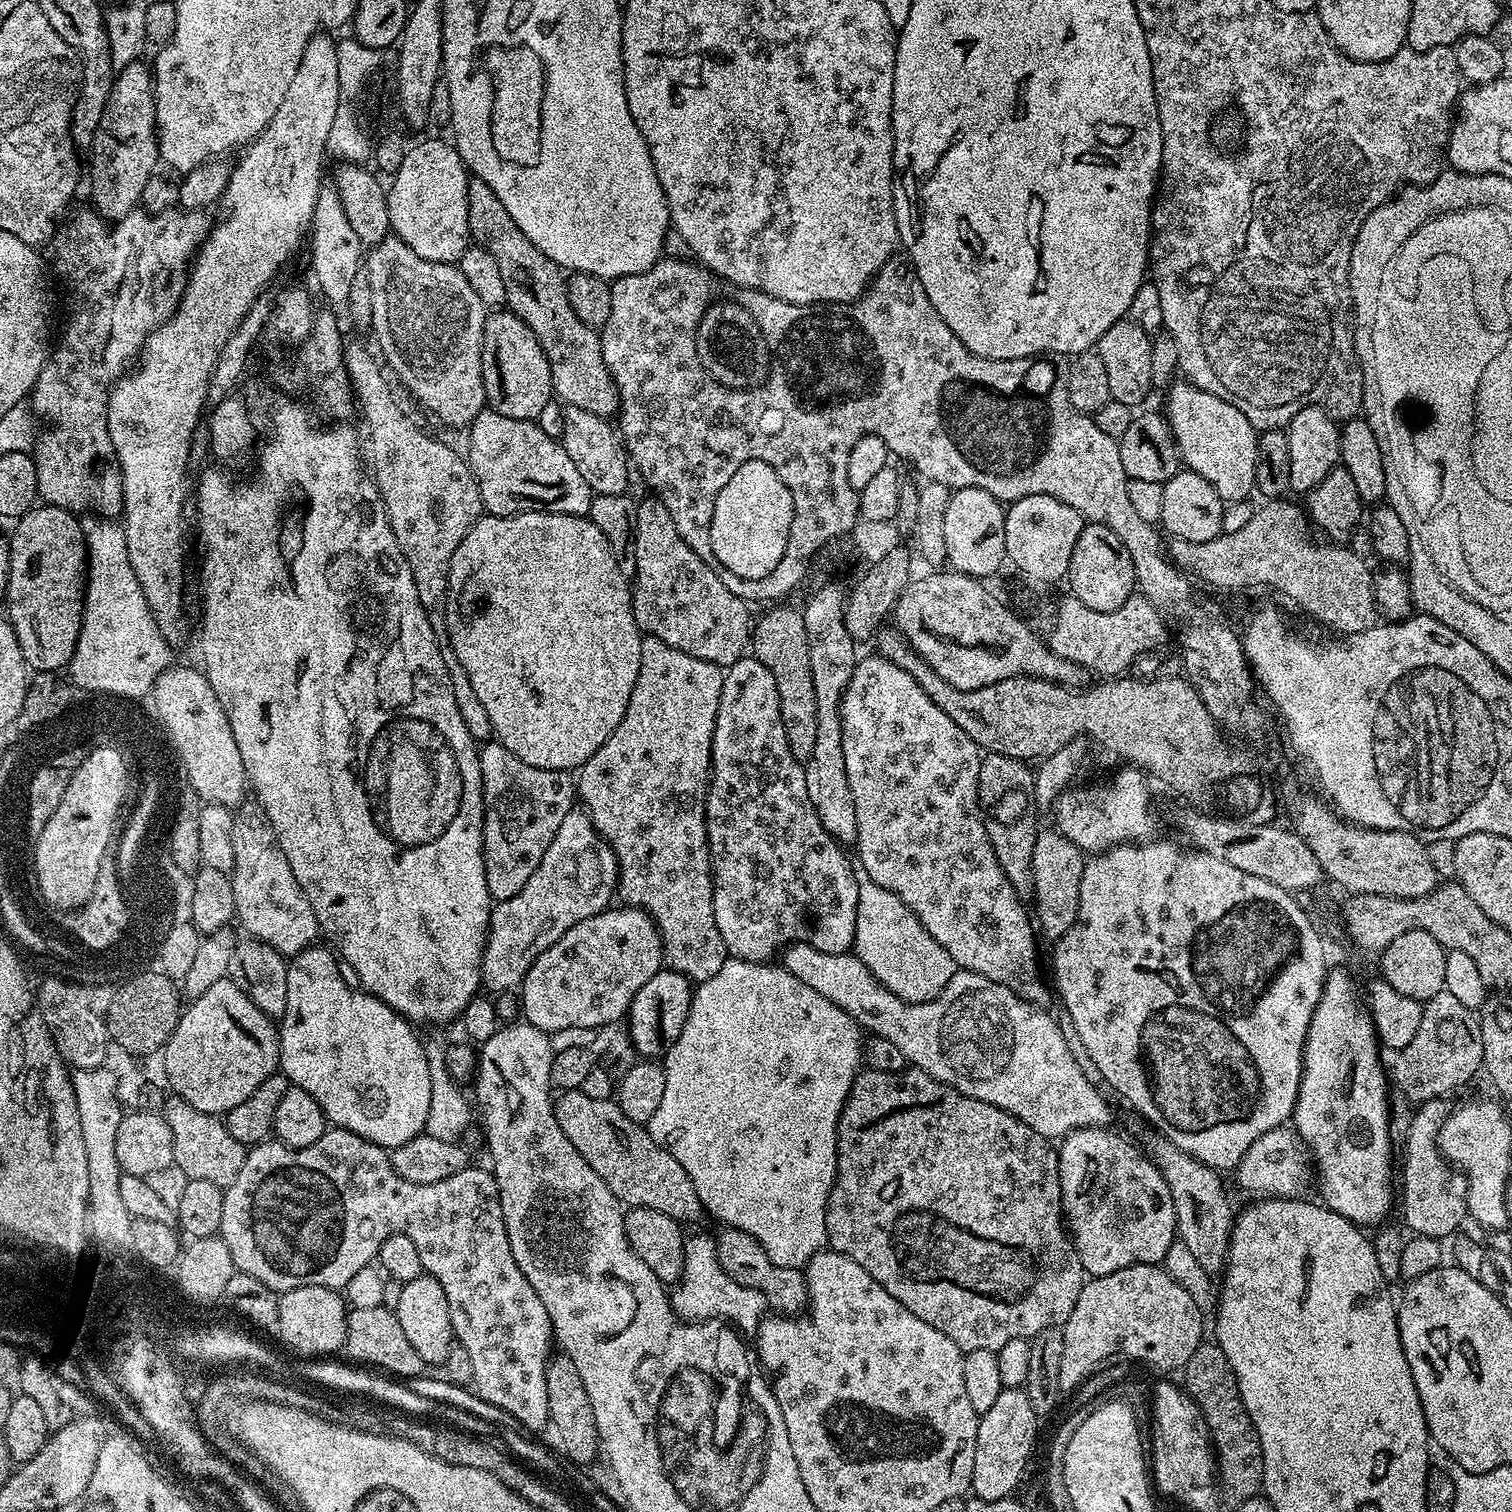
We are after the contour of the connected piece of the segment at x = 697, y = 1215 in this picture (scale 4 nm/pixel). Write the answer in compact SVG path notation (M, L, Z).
M565 1089L557 1097L554 1110L566 1138L609 1186L623 1207L658 1210L679 1224L703 1218L701 1199L682 1164L654 1142L645 1125L627 1118L615 1099L596 1099L587 1097L580 1089Z

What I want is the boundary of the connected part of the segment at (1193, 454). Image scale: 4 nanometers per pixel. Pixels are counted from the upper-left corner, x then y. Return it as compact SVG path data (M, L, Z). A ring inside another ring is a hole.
M1176 382L1167 389L1166 419L1180 449L1182 464L1194 474L1202 474L1225 502L1248 500L1256 486L1257 429L1238 410L1222 398L1204 392L1187 382Z

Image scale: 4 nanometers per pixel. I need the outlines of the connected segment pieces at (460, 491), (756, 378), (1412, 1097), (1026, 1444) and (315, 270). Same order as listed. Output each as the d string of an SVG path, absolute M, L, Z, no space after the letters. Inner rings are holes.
M349 343L344 350L344 367L348 370L348 378L352 381L359 407L360 404L364 407L364 420L368 423L366 448L367 451L368 448L372 451L370 468L374 473L380 497L384 500L388 511L394 538L398 538L398 546L402 546L402 554L406 562L410 562L410 574L414 574L414 586L418 586L418 598L428 611L430 626L440 634L445 631L444 607L448 597L448 575L450 562L454 558L454 550L458 550L458 542L466 538L468 531L475 526L482 515L478 482L474 478L472 467L468 465L467 459L461 453L459 456L450 445L435 440L428 432L423 432L404 413L403 406L396 401L396 396L392 393L391 386L388 385L389 377L381 361L377 359L374 352L373 356L366 345Z
M735 302L708 305L696 331L696 349L702 366L718 383L728 388L754 388L764 383L770 372L770 349L758 322L748 309Z
M1447 990L1434 994L1434 998L1423 1001L1422 1022L1418 1022L1418 1031L1406 1047L1395 1053L1396 1061L1390 1064L1390 1080L1395 1091L1409 1102L1423 1102L1451 1097L1455 1088L1468 1084L1484 1067L1482 1058L1482 1030L1477 1013L1471 1008L1462 1006L1454 994Z
M1004 1388L994 1406L980 1416L978 1442L974 1446L974 1474L971 1491L978 1500L1006 1500L1020 1484L1024 1467L1036 1444L1038 1417L1023 1388Z
M321 187L310 229L310 244L312 240L312 276L320 287L320 292L328 300L343 305L350 298L350 286L354 286L354 278L362 270L362 261L366 256L366 247L354 234L349 219L340 205L340 195L335 187Z

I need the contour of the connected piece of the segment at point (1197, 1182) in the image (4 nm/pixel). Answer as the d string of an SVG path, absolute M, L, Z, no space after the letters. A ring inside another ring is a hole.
M1163 1138L1157 1140L1157 1144L1150 1145L1146 1152L1162 1174L1170 1190L1170 1198L1174 1198L1177 1237L1194 1253L1198 1266L1202 1266L1208 1276L1219 1277L1228 1263L1228 1247L1234 1223L1234 1208L1232 1212L1224 1180L1220 1177L1223 1175L1186 1154L1177 1144L1171 1144Z

